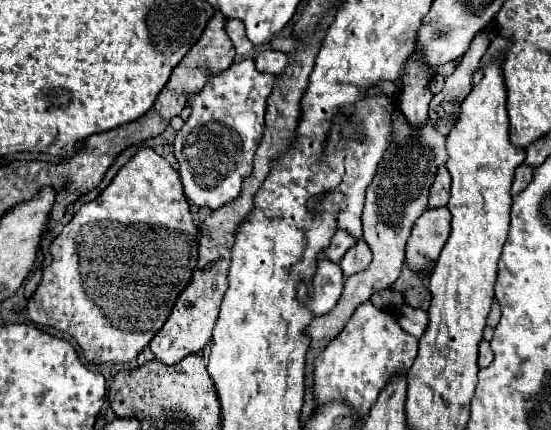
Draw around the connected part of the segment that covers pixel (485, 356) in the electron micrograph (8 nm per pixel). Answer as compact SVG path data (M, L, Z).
M481 341L481 343L479 343L479 367L483 369L483 367L487 367L491 361L493 361L493 351L491 351L491 347L489 347L487 341Z

